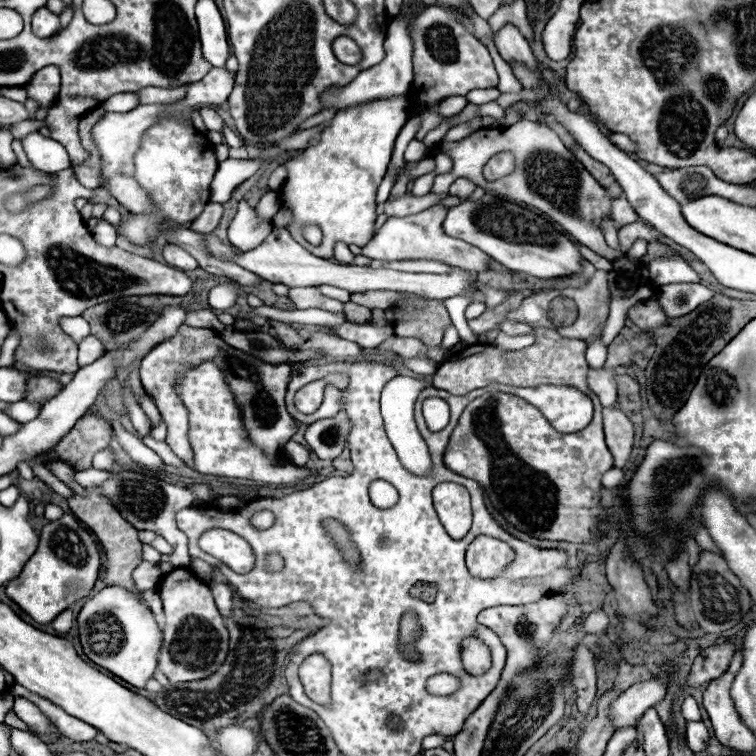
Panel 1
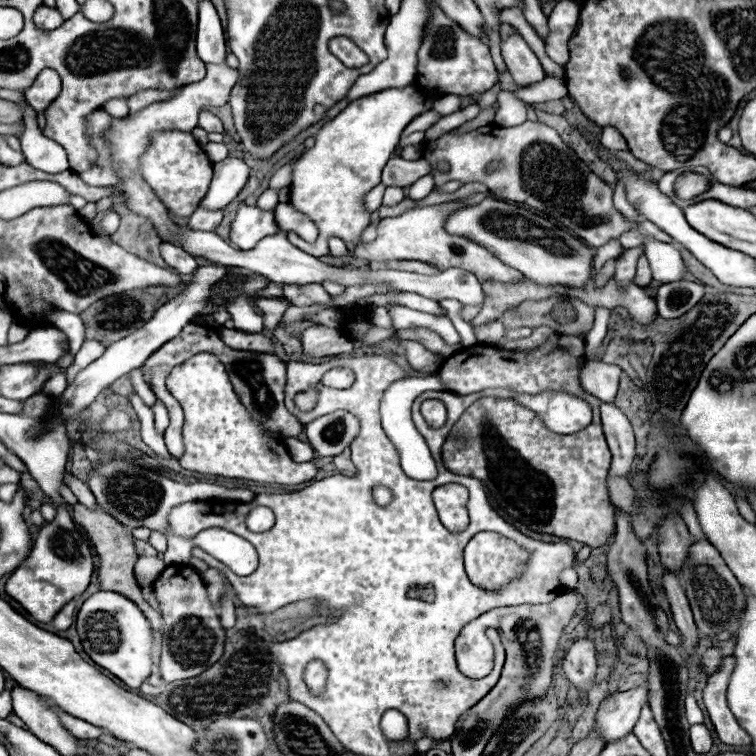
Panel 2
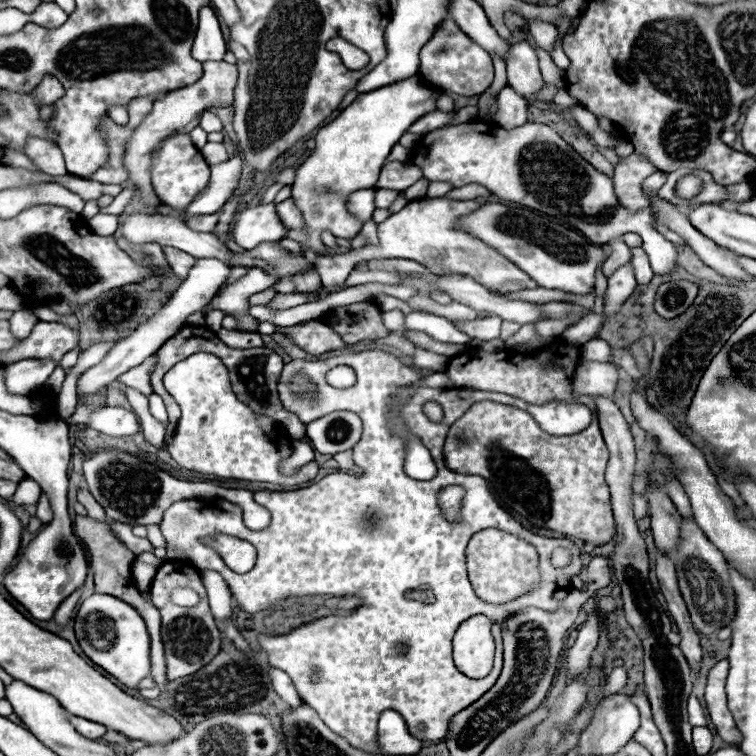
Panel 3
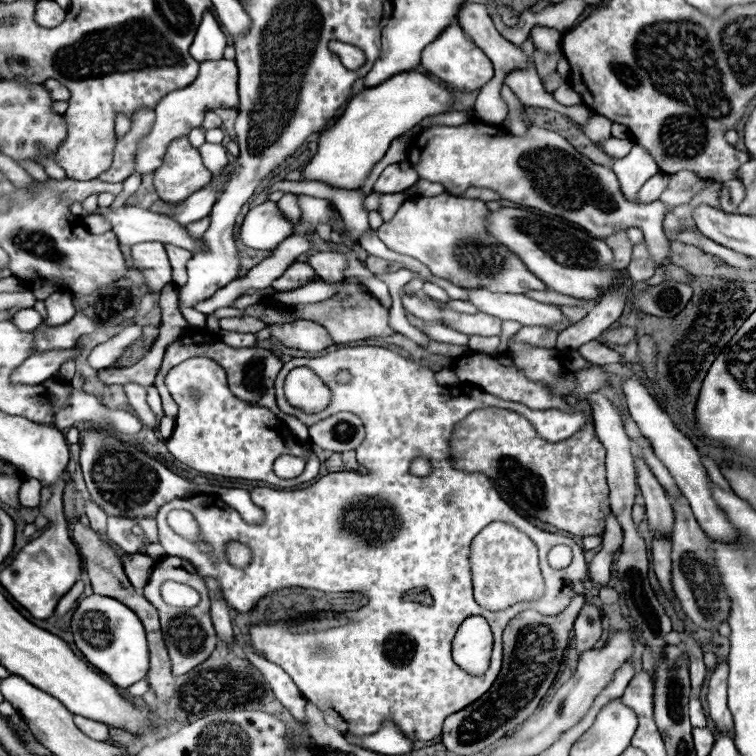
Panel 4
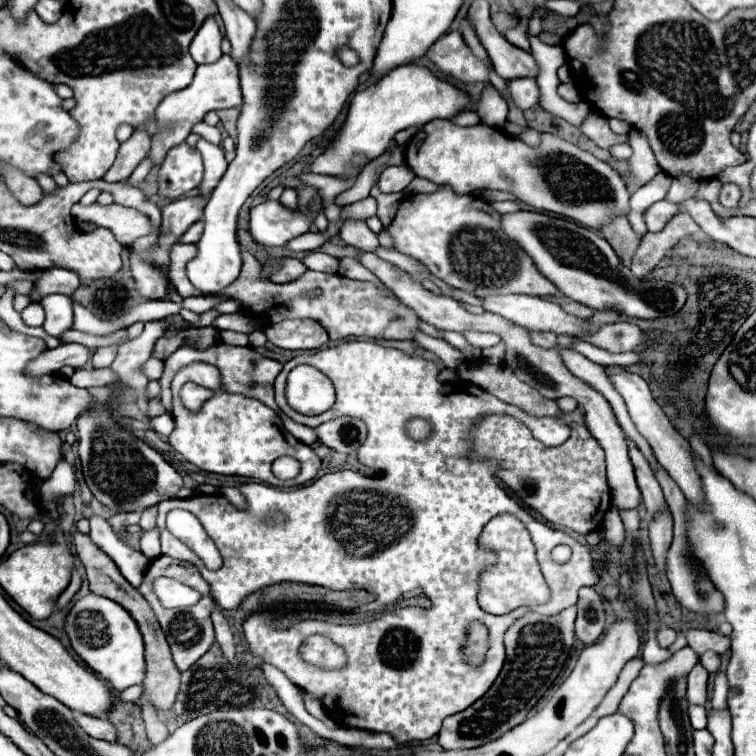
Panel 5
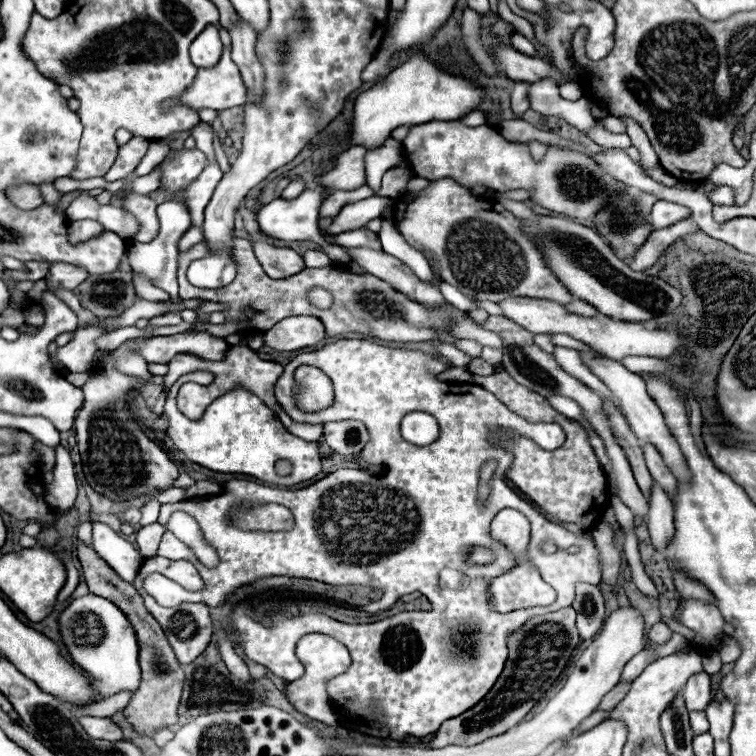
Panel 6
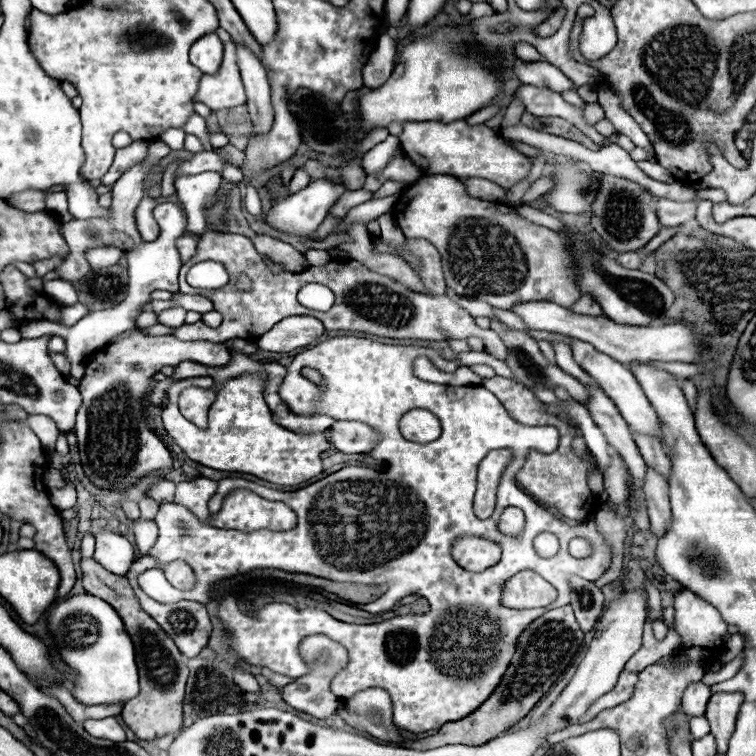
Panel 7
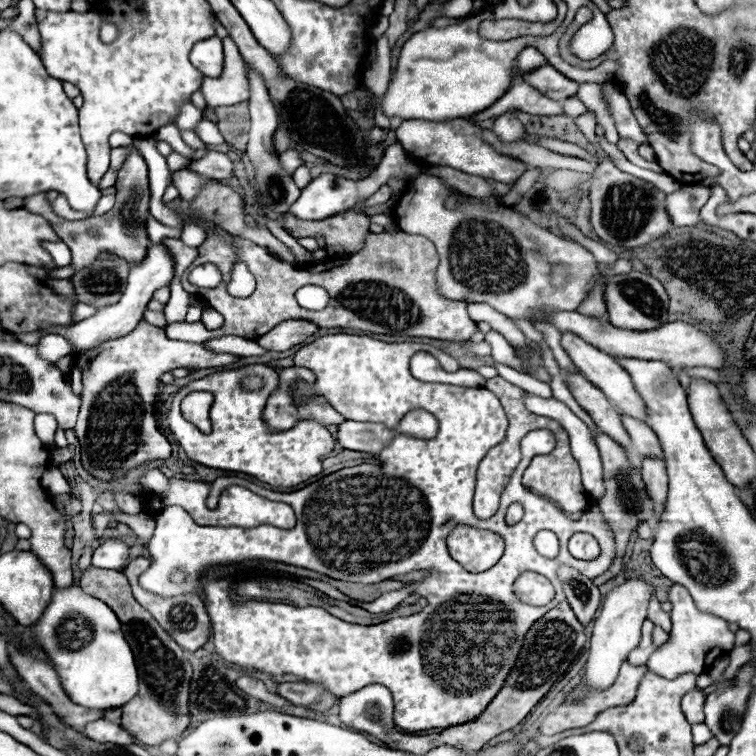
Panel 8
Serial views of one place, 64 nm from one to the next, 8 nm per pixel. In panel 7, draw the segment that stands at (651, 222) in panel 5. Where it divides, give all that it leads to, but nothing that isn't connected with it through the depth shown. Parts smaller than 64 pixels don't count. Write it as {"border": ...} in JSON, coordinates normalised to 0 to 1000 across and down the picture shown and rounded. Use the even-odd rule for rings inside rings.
{"border":[[[878,262],[868,267],[868,286],[873,296],[881,302],[913,296],[918,294],[918,283],[921,283],[921,272],[915,267],[889,267]]]}

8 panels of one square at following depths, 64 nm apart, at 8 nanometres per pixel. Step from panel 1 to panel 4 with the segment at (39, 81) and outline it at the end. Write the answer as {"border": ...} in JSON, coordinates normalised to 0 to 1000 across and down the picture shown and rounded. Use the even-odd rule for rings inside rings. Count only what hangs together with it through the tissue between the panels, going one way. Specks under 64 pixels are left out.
{"border":[[[61,106],[58,108],[58,116],[66,122],[66,130],[74,135],[74,132],[90,132],[93,130],[93,122],[87,119],[87,114],[82,114],[77,106]]]}

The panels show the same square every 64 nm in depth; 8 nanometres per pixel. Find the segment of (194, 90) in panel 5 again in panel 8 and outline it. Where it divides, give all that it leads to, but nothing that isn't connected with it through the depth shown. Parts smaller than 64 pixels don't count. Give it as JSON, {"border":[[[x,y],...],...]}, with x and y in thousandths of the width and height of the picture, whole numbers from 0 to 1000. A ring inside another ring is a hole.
{"border":[[[296,50],[296,95],[291,103],[270,103],[267,124],[275,140],[310,140],[328,132],[325,114],[325,90],[323,79],[307,56],[307,50]]]}

